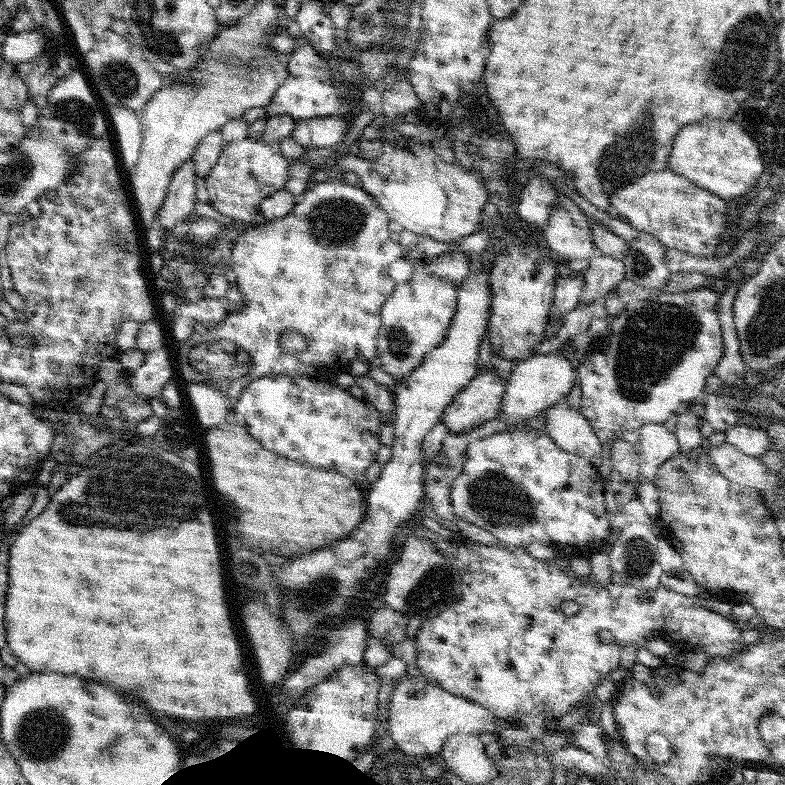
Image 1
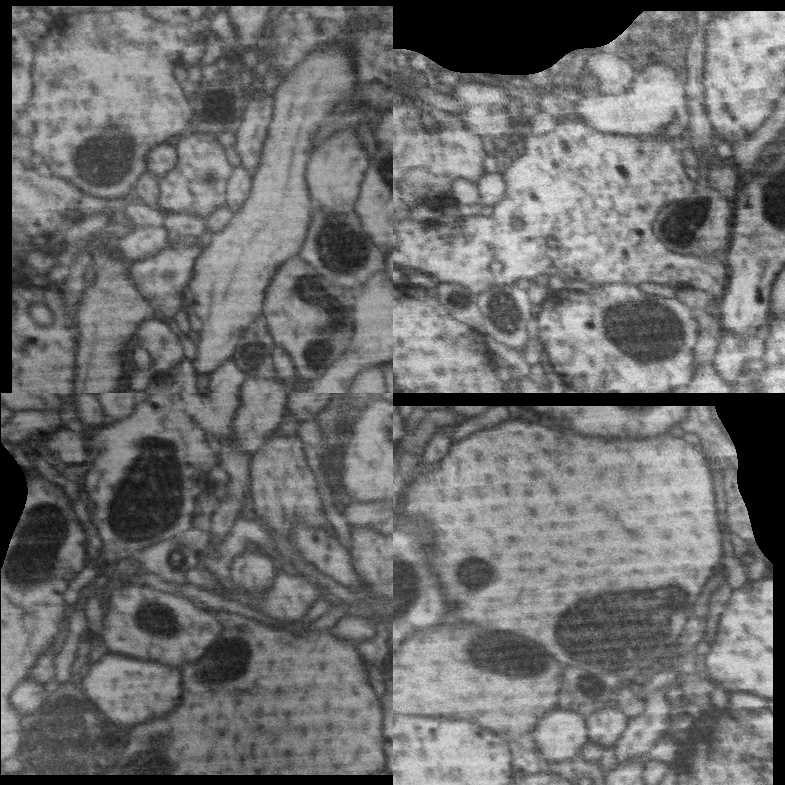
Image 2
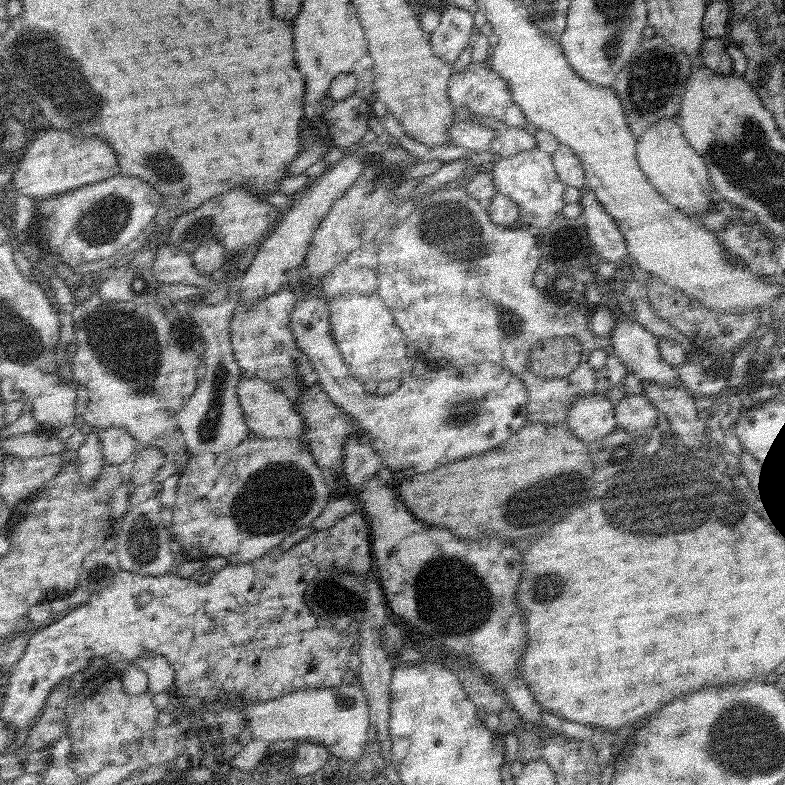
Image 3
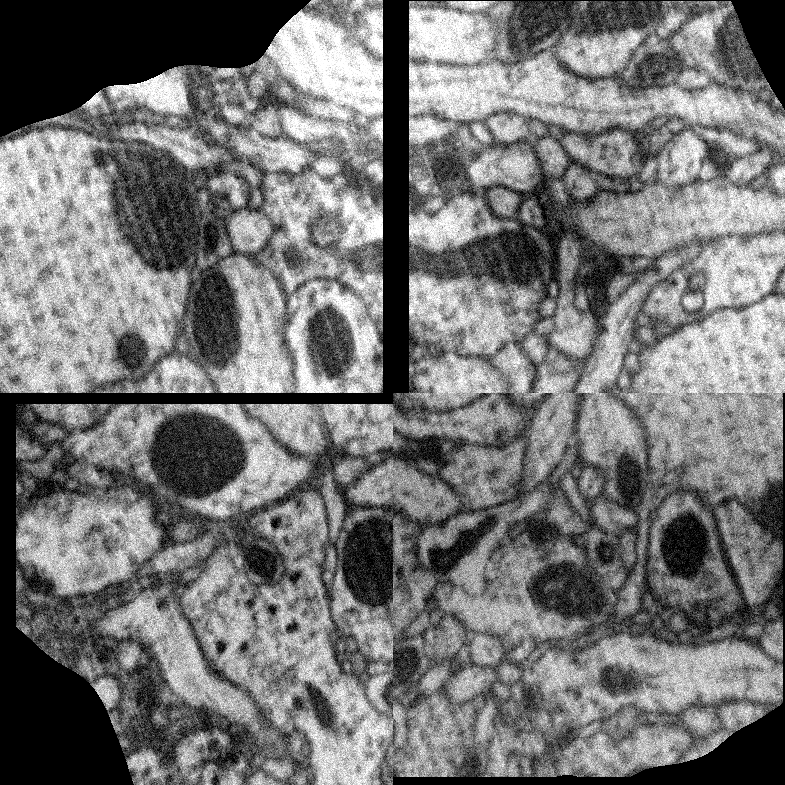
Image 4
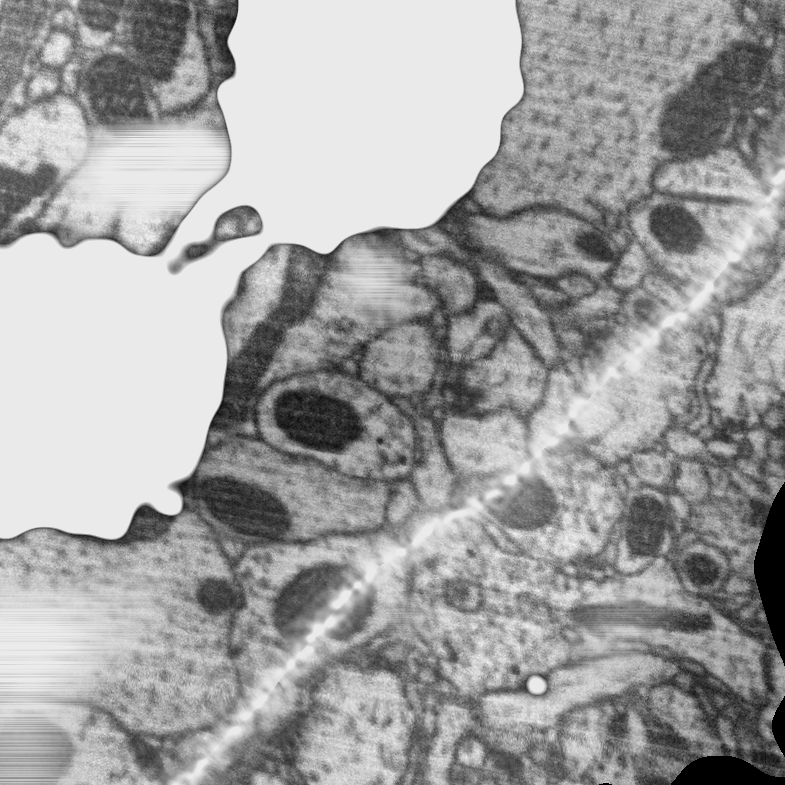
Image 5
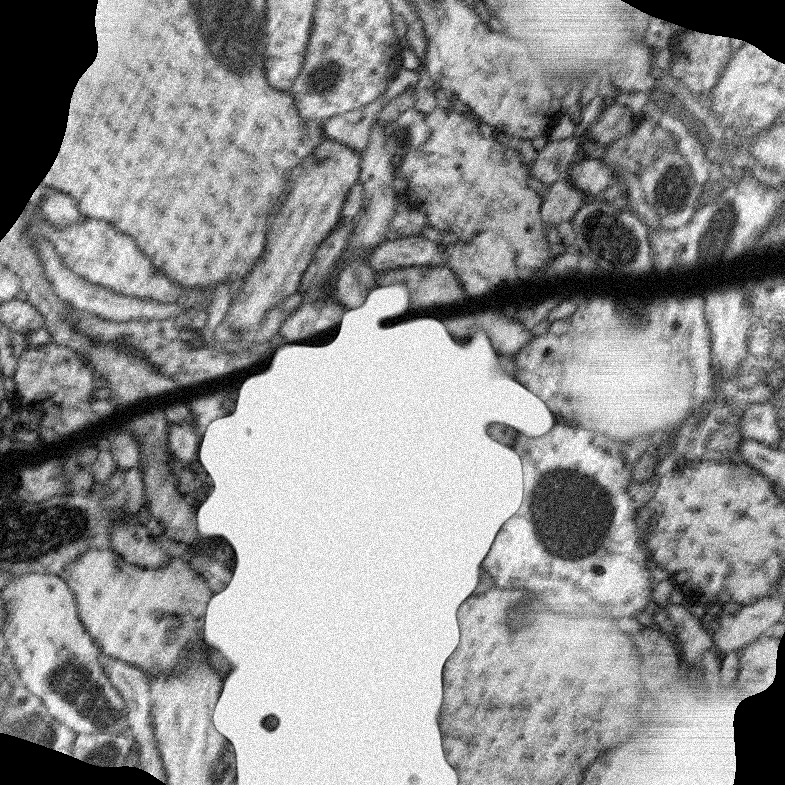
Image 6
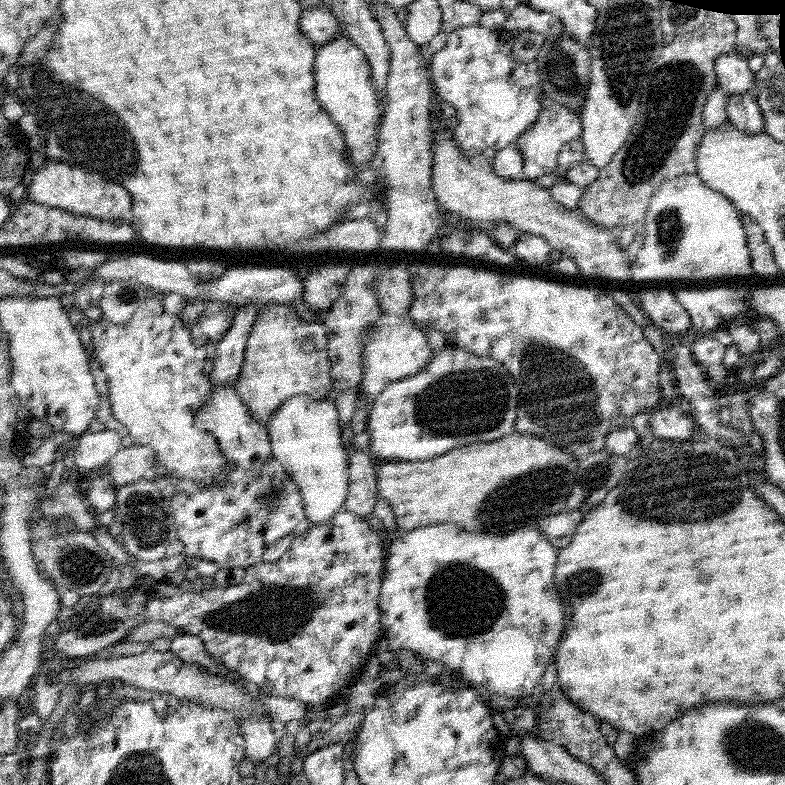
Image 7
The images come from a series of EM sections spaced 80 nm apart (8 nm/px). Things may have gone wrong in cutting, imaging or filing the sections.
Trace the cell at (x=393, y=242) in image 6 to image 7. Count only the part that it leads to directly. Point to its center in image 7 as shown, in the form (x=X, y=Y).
(x=229, y=360)

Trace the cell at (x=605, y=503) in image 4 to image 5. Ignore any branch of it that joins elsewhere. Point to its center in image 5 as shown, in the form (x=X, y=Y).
(x=634, y=263)

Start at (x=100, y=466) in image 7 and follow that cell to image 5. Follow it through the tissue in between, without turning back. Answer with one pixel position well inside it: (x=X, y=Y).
(x=686, y=446)

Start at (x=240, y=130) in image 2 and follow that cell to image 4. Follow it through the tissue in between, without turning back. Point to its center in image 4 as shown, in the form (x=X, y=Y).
(x=414, y=131)

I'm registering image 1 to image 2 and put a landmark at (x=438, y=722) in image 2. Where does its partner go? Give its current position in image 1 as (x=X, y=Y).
(x=298, y=458)

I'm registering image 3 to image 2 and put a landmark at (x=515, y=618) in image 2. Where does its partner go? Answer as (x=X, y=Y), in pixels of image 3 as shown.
(x=567, y=533)

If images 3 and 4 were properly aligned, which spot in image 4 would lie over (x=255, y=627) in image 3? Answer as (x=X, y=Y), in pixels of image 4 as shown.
(x=275, y=640)

